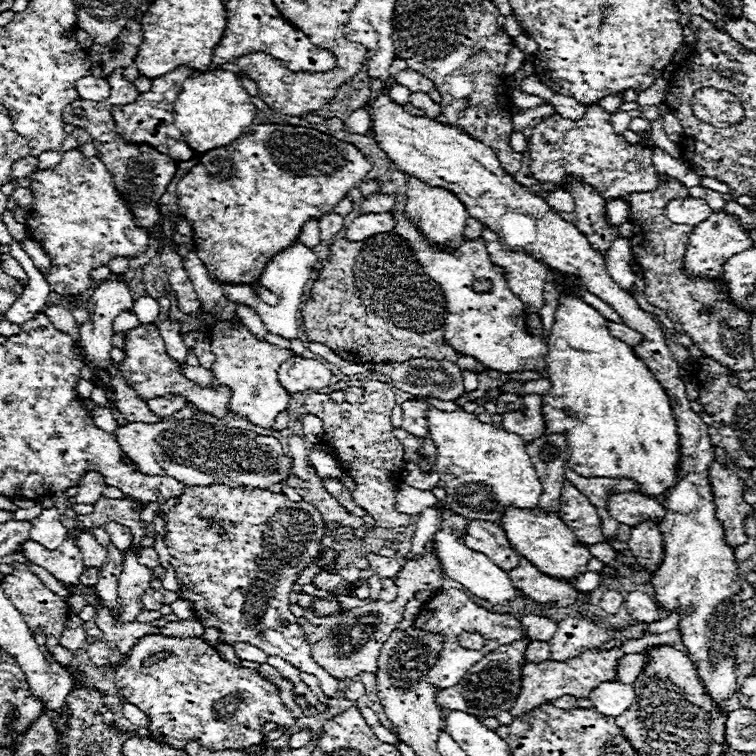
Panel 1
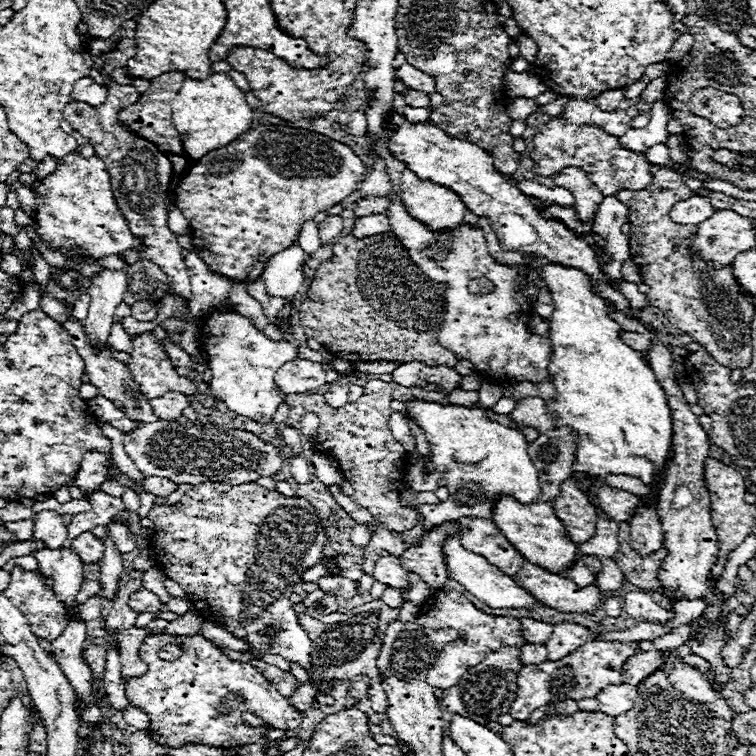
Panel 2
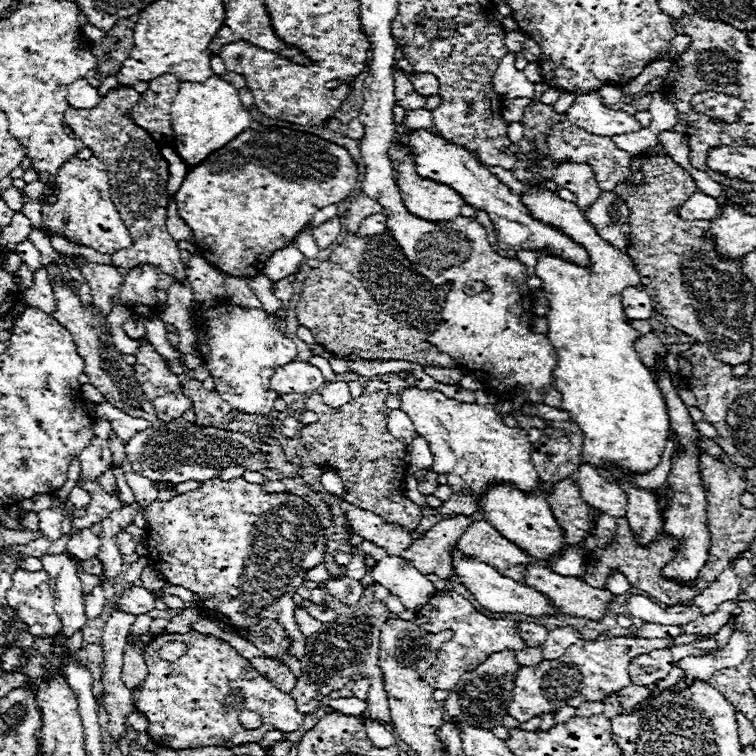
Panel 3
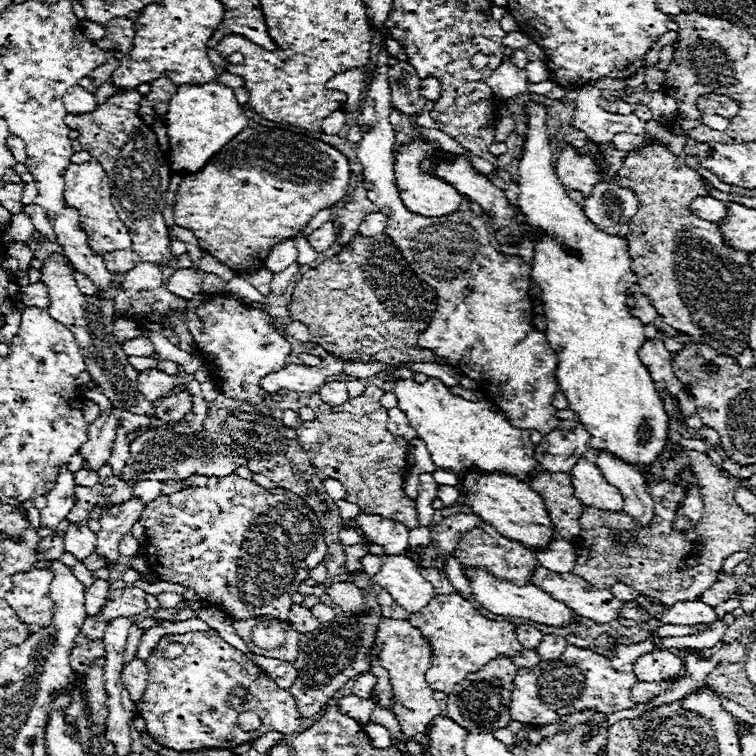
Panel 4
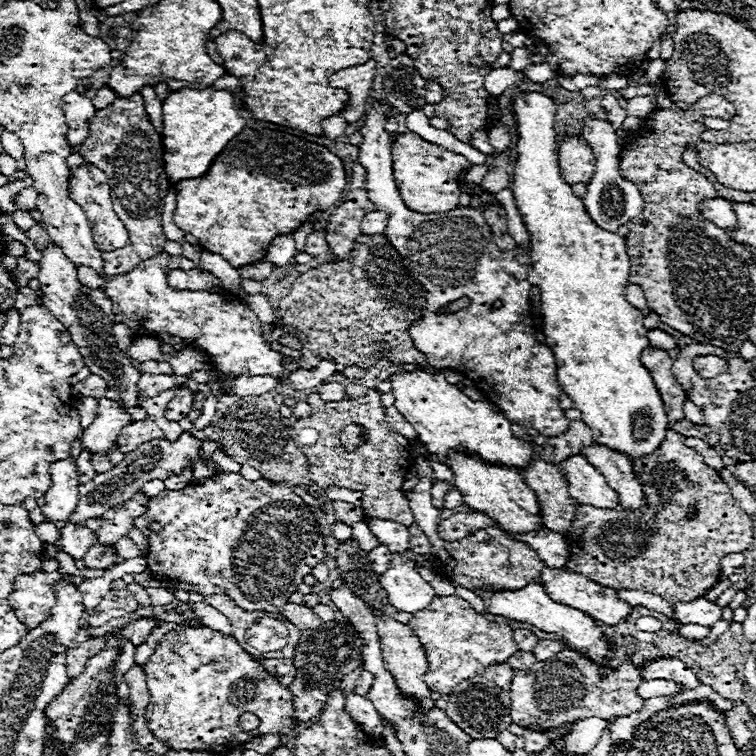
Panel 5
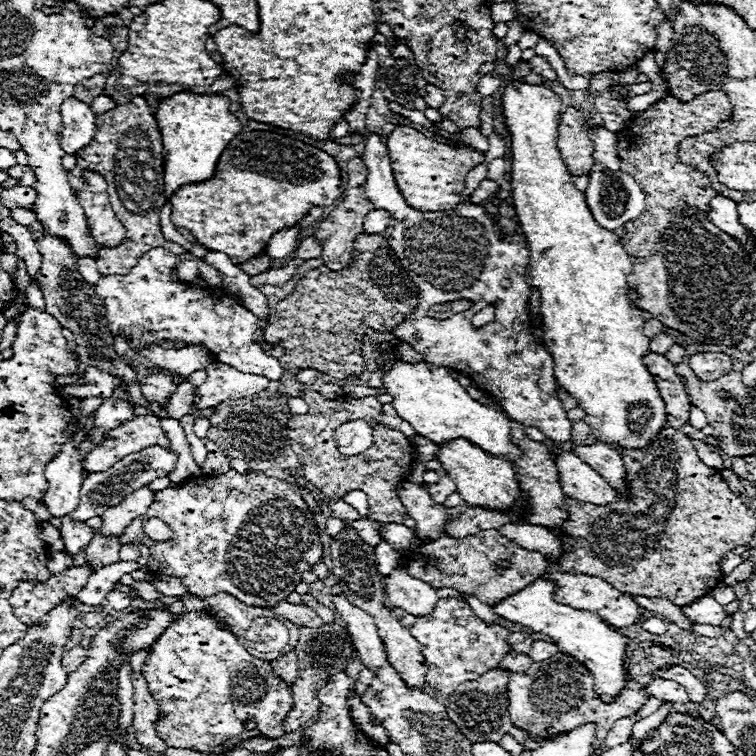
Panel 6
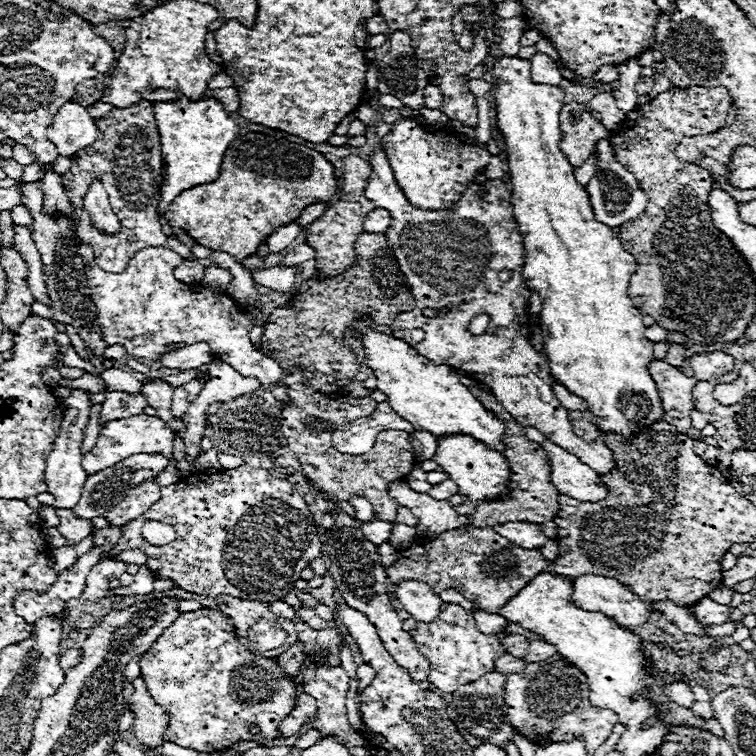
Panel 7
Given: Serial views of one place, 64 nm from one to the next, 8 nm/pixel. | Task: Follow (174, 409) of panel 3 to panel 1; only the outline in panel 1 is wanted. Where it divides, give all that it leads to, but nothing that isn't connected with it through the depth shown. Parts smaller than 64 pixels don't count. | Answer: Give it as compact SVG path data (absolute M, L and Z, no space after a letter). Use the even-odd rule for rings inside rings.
M166 394L166 396L160 396L160 398L152 398L148 400L148 406L150 410L160 416L160 418L172 418L178 410L182 410L186 406L186 398L182 396L176 396L176 394Z

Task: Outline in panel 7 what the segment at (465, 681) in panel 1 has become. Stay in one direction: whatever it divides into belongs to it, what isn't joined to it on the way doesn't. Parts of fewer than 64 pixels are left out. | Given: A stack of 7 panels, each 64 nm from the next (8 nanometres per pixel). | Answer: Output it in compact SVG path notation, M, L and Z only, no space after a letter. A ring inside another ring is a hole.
M488 672L484 674L484 678L478 678L468 686L460 686L460 690L456 690L456 694L450 696L446 712L464 736L464 740L474 748L482 744L494 744L502 748L506 742L514 738L514 730L508 722L504 706L504 678L504 674Z

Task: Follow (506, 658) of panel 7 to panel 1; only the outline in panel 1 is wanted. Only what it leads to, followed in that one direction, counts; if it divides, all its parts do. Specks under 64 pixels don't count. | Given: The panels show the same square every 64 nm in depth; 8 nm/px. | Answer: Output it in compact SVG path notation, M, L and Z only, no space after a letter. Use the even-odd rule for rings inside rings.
M530 642L524 652L526 662L544 662L548 658L550 658L550 644L548 642Z

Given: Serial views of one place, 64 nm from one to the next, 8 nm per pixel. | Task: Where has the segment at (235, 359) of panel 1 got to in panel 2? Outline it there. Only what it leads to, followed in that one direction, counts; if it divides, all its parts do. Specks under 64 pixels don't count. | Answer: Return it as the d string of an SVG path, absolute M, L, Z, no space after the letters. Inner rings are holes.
M218 310L208 314L200 328L200 346L210 356L210 390L214 396L236 414L248 416L256 422L270 422L278 404L284 400L284 394L276 390L274 374L284 362L296 358L298 350L286 340L270 340L264 332L256 330L250 318L236 310Z

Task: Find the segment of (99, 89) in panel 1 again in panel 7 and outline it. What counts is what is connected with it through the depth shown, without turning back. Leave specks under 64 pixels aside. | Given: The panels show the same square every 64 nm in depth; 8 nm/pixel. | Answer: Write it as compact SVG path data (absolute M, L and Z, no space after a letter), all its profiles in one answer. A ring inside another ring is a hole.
M74 102L64 104L46 128L48 140L56 146L60 156L72 156L96 140L96 122L84 106Z

